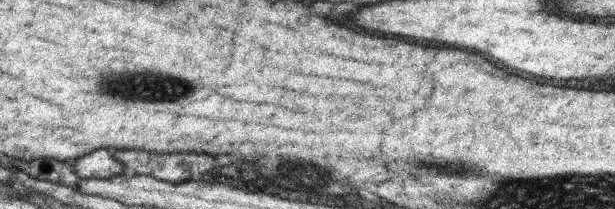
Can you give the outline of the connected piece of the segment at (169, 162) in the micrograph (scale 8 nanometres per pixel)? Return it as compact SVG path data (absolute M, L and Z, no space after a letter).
M131 149L115 150L112 157L125 167L127 173L147 175L173 184L187 182L197 174L201 176L215 164L213 156L195 152L157 154L153 151Z

